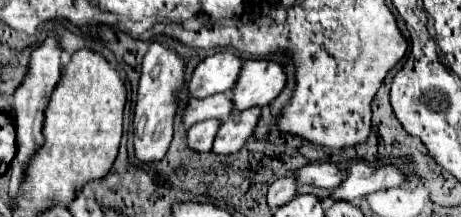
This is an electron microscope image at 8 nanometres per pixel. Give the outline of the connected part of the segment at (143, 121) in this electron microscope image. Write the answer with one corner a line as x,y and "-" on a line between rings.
154,42
150,44
144,64
142,64
142,78
138,84
138,104
134,108
134,156
142,164
160,162
170,146
172,140
172,124
176,114
176,92
182,88
184,82
184,60
172,52
168,46

